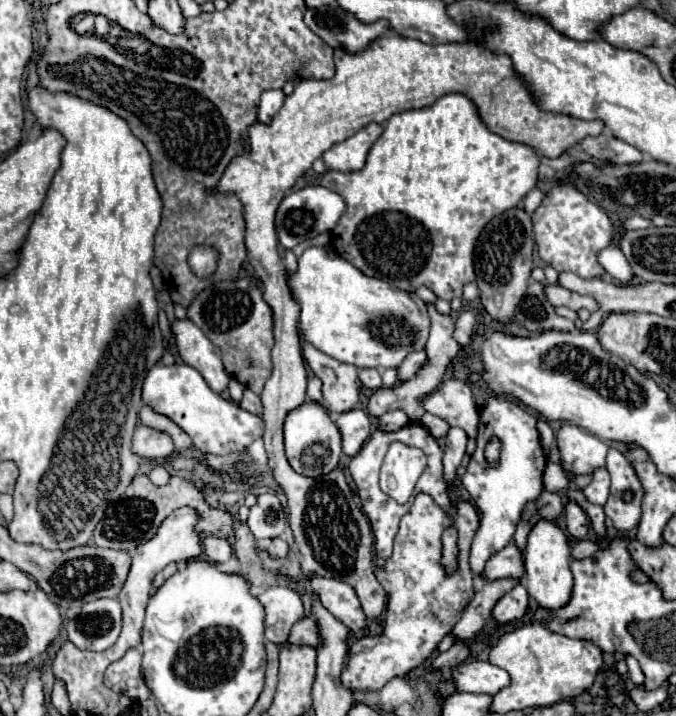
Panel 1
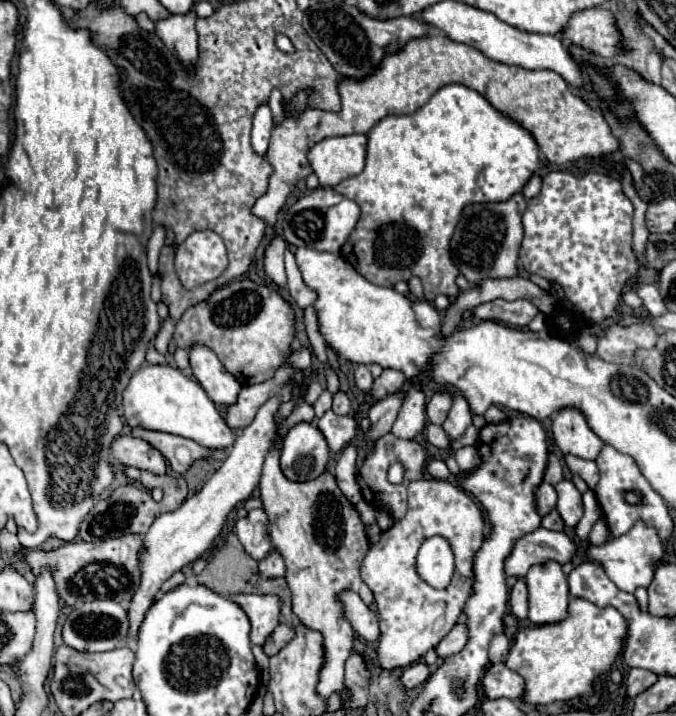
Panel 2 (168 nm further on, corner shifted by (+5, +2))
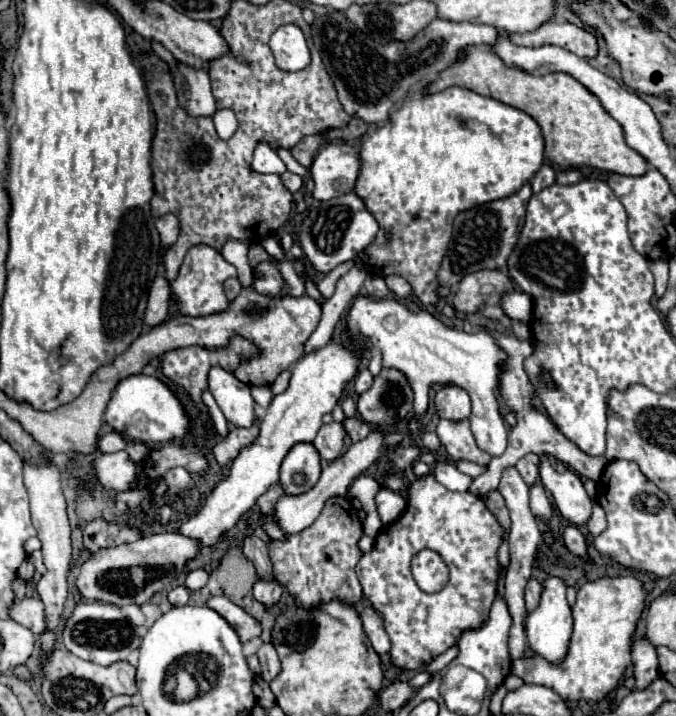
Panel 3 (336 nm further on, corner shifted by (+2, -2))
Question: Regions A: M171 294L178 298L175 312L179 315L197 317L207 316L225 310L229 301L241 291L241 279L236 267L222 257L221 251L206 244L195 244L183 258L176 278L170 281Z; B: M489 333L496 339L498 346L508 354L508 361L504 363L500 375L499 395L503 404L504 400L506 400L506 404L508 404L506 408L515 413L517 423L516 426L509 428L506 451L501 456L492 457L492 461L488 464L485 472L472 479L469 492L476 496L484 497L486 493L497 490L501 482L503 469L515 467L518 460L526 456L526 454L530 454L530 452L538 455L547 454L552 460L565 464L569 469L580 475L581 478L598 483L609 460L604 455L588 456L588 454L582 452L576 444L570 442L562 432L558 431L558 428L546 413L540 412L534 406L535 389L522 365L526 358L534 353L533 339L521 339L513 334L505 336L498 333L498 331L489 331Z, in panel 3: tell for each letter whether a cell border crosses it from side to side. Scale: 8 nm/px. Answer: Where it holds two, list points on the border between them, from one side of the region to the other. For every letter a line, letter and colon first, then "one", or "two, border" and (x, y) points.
A: two, border (237, 276), (232, 276), (224, 282), (225, 296), (229, 300)
B: one

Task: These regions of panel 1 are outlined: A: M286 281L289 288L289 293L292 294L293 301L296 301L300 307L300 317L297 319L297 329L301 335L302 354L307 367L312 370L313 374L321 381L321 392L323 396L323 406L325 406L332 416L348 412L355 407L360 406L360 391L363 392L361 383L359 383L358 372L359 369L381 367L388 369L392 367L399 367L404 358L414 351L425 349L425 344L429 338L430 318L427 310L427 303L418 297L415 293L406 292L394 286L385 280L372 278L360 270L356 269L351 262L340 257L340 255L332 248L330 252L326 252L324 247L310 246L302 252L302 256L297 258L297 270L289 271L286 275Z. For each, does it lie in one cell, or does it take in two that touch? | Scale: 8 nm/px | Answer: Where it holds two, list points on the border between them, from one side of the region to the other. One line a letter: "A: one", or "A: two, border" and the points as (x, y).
A: two, border (302, 339), (309, 341), (328, 355), (354, 365), (358, 369)

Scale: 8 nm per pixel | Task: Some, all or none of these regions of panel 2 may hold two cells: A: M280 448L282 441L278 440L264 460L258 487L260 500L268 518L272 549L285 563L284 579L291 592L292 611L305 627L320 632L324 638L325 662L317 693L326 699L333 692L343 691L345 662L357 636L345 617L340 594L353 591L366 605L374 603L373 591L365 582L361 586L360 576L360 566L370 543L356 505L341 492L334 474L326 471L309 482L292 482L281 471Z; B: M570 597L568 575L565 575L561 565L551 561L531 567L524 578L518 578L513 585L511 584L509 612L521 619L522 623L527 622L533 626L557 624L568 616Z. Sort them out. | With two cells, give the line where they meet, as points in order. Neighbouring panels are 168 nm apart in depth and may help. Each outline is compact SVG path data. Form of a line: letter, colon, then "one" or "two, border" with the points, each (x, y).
A: one
B: two, border (523, 578), (527, 587), (527, 621)

